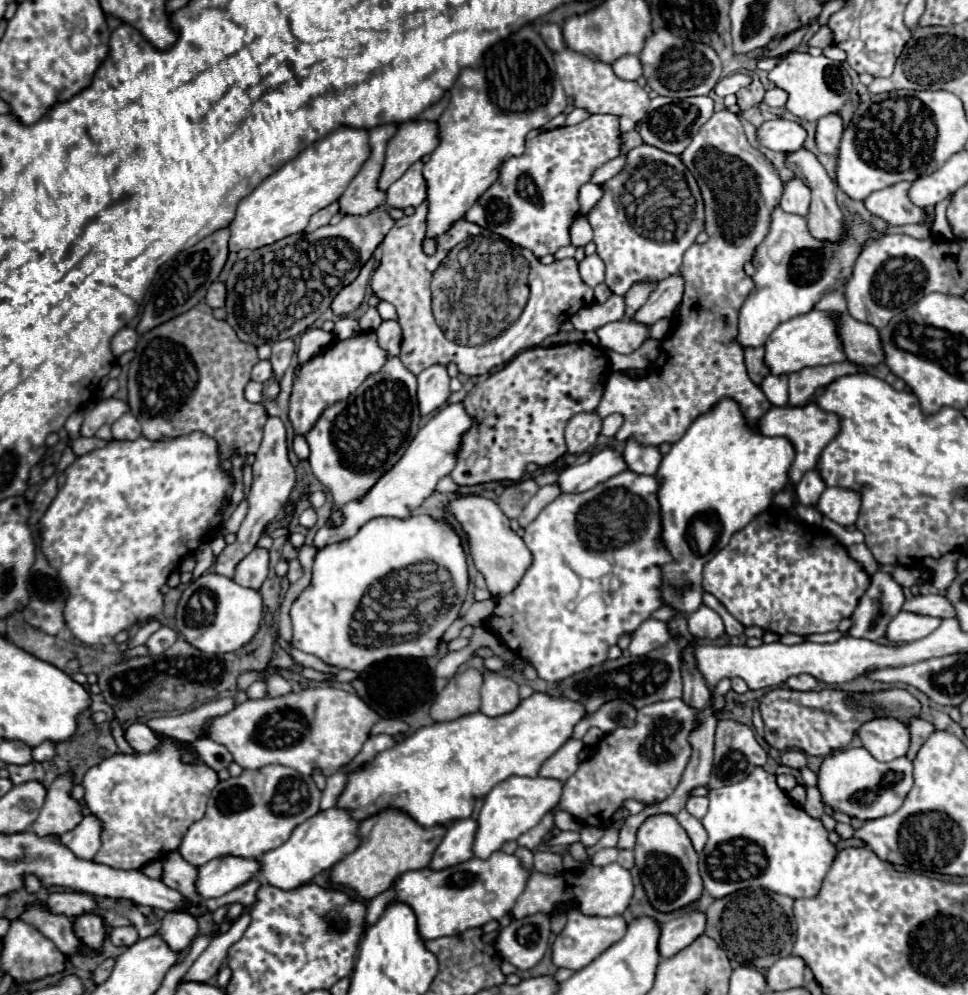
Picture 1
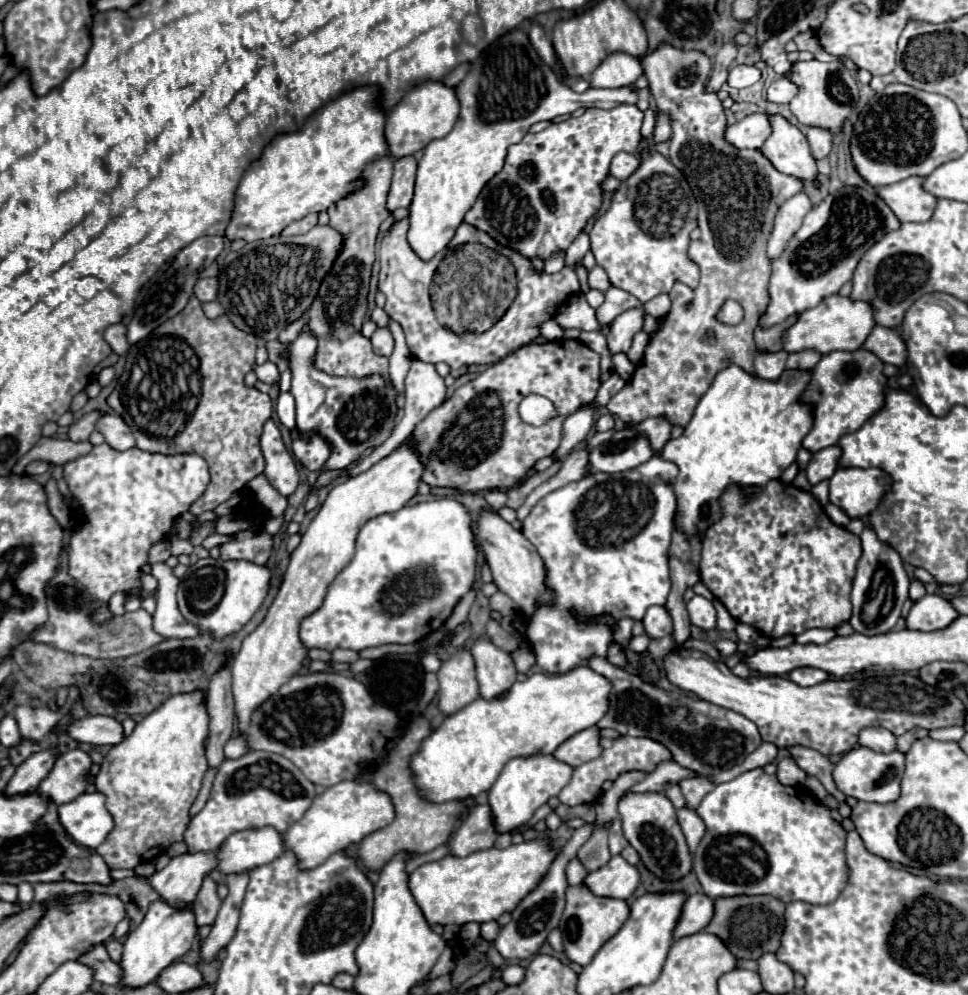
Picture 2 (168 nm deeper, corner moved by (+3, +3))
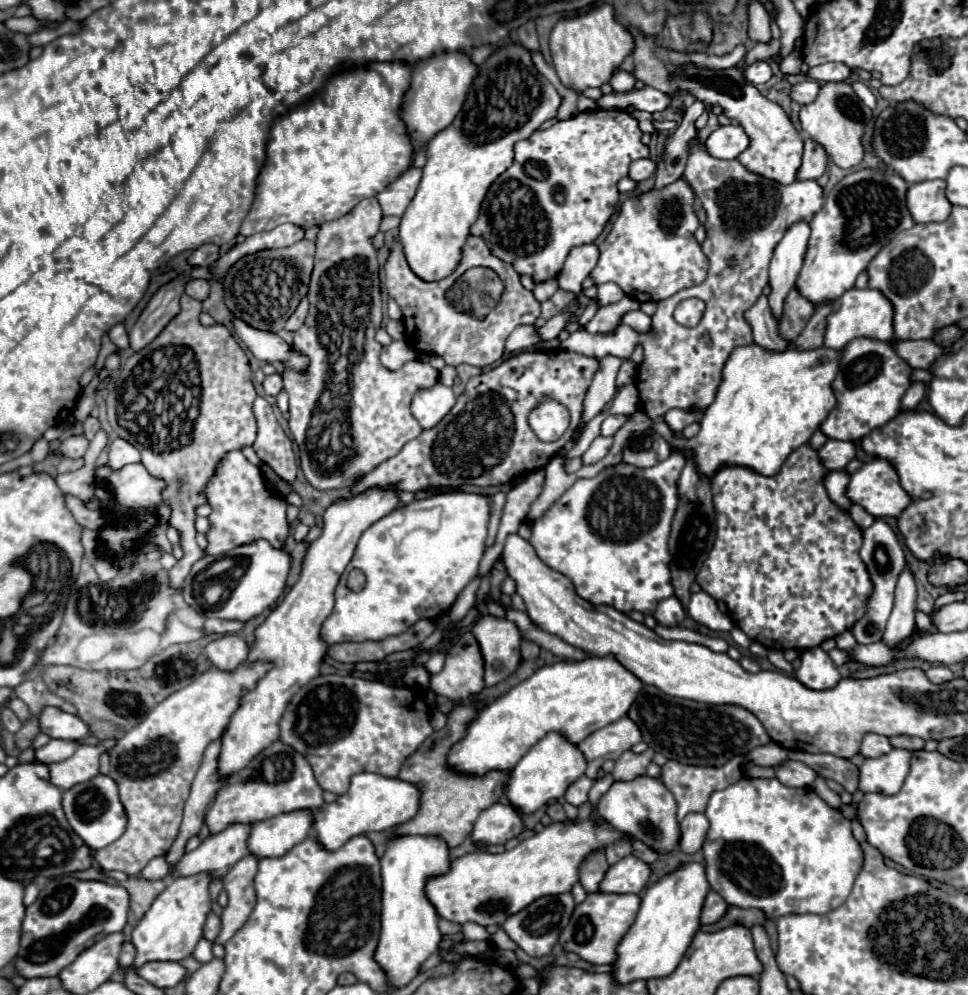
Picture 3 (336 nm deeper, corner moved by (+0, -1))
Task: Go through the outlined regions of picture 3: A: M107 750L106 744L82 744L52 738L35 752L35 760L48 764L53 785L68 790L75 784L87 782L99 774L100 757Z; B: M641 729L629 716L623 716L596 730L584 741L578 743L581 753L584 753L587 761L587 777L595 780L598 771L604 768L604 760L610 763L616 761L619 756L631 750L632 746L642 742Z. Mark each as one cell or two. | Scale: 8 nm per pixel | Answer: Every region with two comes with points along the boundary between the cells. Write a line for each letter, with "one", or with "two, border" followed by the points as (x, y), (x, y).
A: two, border (80, 743), (68, 757), (49, 765)
B: one

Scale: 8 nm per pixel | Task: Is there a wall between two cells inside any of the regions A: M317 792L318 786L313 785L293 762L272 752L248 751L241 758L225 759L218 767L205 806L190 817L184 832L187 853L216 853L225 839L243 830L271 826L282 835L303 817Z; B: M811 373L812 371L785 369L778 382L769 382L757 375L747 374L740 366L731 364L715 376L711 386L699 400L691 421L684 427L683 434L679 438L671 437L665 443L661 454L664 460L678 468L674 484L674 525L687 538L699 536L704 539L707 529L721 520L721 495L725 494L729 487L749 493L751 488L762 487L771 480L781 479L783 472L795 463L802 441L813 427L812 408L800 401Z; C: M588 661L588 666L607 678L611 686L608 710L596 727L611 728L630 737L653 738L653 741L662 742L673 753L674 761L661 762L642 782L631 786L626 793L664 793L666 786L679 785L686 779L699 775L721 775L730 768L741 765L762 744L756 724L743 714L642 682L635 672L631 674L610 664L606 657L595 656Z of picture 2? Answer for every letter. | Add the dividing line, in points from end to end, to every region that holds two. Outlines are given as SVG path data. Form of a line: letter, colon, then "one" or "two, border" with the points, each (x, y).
A: one
B: one
C: two, border (674, 761), (687, 767), (699, 774)

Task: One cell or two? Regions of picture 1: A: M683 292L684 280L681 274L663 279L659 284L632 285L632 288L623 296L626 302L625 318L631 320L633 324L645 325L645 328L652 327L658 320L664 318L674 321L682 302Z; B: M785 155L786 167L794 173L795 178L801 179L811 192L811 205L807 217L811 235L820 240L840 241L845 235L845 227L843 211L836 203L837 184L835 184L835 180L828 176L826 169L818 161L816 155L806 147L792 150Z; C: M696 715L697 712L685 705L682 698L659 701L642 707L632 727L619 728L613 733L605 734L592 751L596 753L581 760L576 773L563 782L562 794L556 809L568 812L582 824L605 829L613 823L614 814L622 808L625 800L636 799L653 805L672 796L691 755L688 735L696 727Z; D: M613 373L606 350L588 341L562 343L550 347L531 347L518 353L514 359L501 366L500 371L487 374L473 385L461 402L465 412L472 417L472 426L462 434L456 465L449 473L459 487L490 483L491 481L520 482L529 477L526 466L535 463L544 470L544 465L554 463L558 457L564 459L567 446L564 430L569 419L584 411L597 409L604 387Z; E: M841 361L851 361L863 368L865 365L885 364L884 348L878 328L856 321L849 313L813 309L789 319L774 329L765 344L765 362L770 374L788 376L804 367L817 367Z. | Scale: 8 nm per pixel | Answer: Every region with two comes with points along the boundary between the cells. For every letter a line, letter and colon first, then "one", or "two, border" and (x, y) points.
A: two, border (656, 284), (643, 303), (631, 315), (631, 319)
B: one
C: one
D: one
E: two, border (839, 314), (836, 318), (836, 329), (847, 360)

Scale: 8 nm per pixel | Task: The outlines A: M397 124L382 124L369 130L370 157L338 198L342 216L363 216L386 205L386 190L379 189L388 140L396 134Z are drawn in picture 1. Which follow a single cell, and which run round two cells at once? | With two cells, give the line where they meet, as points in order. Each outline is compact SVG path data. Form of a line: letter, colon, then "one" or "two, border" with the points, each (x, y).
A: one

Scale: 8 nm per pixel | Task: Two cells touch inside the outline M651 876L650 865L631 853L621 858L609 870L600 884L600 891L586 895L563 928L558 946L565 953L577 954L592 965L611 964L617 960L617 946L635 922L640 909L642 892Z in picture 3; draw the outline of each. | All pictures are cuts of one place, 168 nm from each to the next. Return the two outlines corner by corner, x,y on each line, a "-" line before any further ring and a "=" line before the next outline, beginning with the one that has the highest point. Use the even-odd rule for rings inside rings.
631,853
609,870
600,884
600,891
614,894
642,894
651,876
650,865
=
598,891
586,895
563,928
558,946
565,953
577,954
592,965
611,964
617,960
617,946
635,922
642,894
614,894

